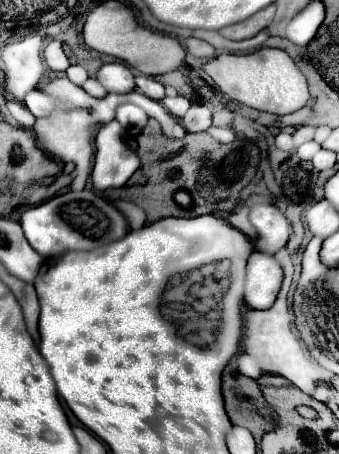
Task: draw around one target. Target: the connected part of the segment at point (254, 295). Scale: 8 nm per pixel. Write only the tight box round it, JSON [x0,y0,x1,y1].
[245,253,283,309]

